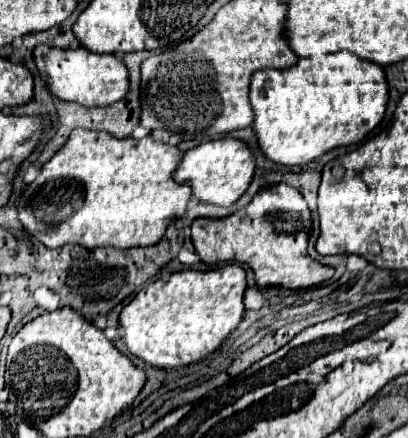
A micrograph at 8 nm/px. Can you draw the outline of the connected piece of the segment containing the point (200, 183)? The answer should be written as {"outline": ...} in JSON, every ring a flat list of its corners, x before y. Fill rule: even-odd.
{"outline":[[232,137,212,139,186,151,182,155,178,169,174,171,174,179,178,183,186,183,192,187,192,197,220,207,234,205,248,189,252,175,254,175,254,155,250,153,250,147,244,141]]}

